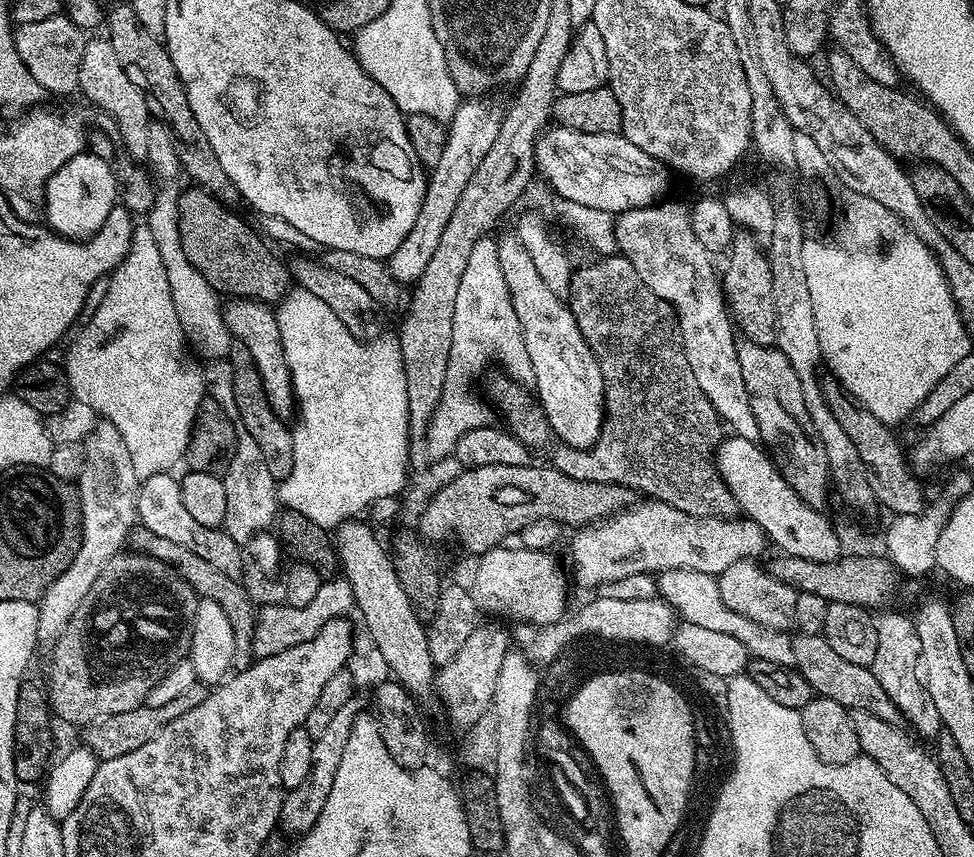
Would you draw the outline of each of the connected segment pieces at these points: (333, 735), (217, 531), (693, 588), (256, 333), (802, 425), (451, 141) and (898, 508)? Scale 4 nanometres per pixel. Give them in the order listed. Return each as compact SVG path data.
M353 694L350 702L346 702L346 706L338 710L338 714L334 714L334 719L321 732L315 733L312 741L314 755L310 761L308 782L291 789L285 795L280 811L281 827L292 832L291 835L300 836L307 833L322 814L322 806L326 806L326 798L330 798L330 790L334 790L334 778L338 778L338 766L342 766L342 754L346 751L350 730L354 730L354 722L364 711L363 698L360 694Z
M171 471L159 472L153 476L143 477L138 490L138 502L136 503L136 514L139 523L147 532L158 534L160 538L167 538L170 542L178 542L178 546L186 546L186 550L194 550L198 558L206 558L210 566L222 570L222 574L239 577L240 571L246 564L246 556L242 553L241 545L230 538L230 534L223 527L207 528L200 525L198 521L186 511L186 505L182 502L182 490L179 479Z
M671 568L659 575L658 592L685 623L731 635L742 643L742 646L746 646L749 657L766 659L789 668L794 666L793 637L788 632L774 631L763 627L748 618L743 618L742 614L738 614L737 611L730 610L721 601L715 577L702 574L701 571Z
M229 299L228 304L222 308L222 324L232 331L232 340L241 340L246 346L250 346L250 354L254 363L258 366L258 374L262 374L262 384L266 386L266 396L270 398L270 406L274 414L288 422L293 419L297 411L296 391L292 385L290 366L286 362L286 350L282 350L282 334L278 326L276 312L269 305L261 304L258 300Z
M741 339L736 345L738 366L742 366L742 382L746 382L746 394L750 398L750 410L758 422L760 440L769 449L784 448L782 471L786 482L811 508L820 510L828 500L830 488L830 465L826 450L816 437L814 422L806 410L806 398L802 396L802 382L794 374L794 366L780 349L766 344L756 344L752 340Z
M492 98L465 99L452 118L447 127L448 141L442 150L442 158L438 161L438 166L431 169L430 177L427 179L428 188L424 191L424 202L420 207L420 213L416 215L414 226L410 230L410 234L406 234L402 246L398 246L398 250L394 250L394 254L389 256L386 261L393 278L402 286L415 285L416 281L422 278L422 270L426 270L430 257L433 256L434 250L438 246L438 241L442 239L442 230L446 226L446 222L450 222L450 214L454 214L454 206L458 202L458 198L462 198L462 190L466 190L466 182L470 182L470 174L474 174L474 170L478 170L478 162L482 162L482 158L486 158L490 146L494 146L494 138L498 138L501 119L502 108L499 108Z
M828 378L822 384L824 397L842 430L850 434L850 442L854 442L854 450L858 450L858 458L864 469L864 476L876 495L876 503L882 509L889 508L892 516L918 514L925 508L924 488L916 481L915 476L908 470L904 461L904 452L896 441L896 436L889 425L882 423L870 410L866 410L845 394L840 383L834 378Z

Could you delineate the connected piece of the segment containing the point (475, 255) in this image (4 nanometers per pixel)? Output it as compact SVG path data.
M487 236L481 237L475 243L473 253L470 254L470 262L467 263L466 271L462 274L461 285L458 286L457 297L454 300L453 329L451 331L450 358L447 359L446 381L443 386L439 406L436 407L424 435L425 451L431 459L432 457L444 458L453 455L458 440L466 432L487 425L491 421L491 409L489 408L488 410L486 408L487 403L485 401L482 401L482 403L476 400L470 385L489 366L490 362L498 360L503 366L501 369L511 376L512 379L517 379L521 382L531 379L532 367L530 366L530 358L526 353L525 340L522 338L521 323L518 322L518 316L514 313L509 287L502 273L496 240L493 237Z

